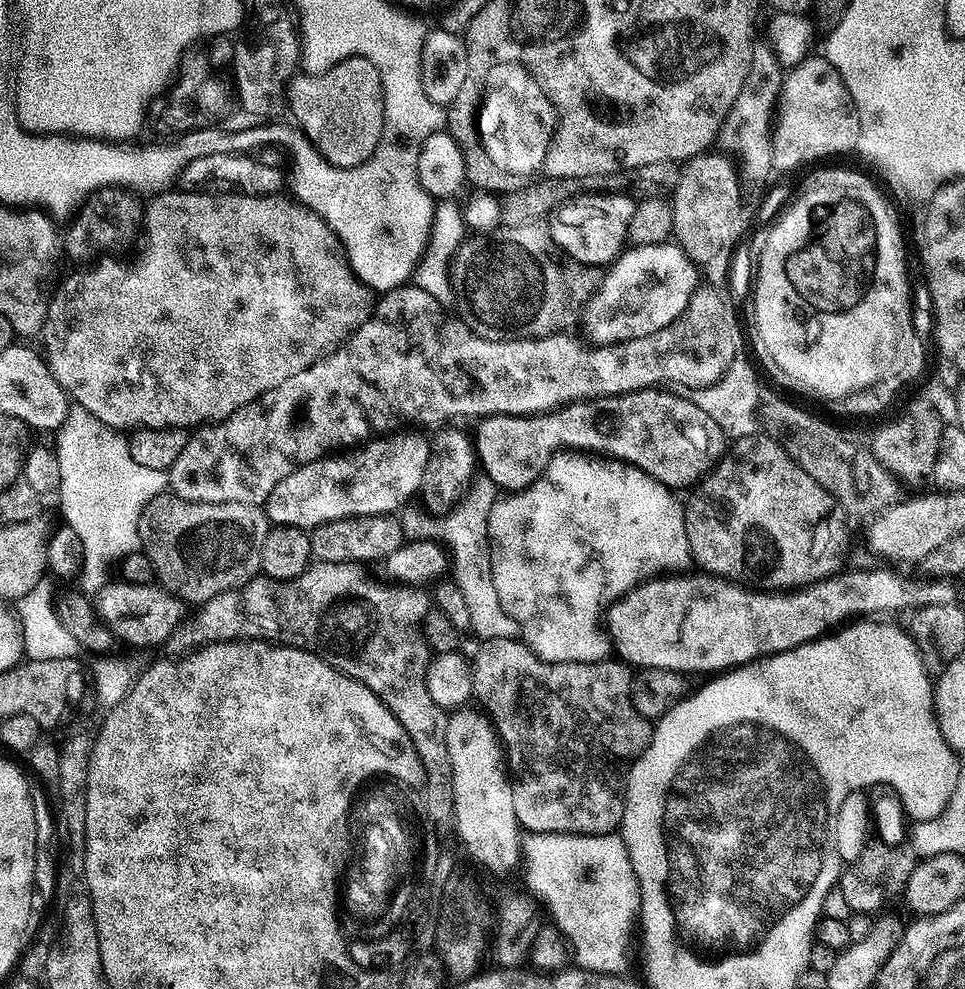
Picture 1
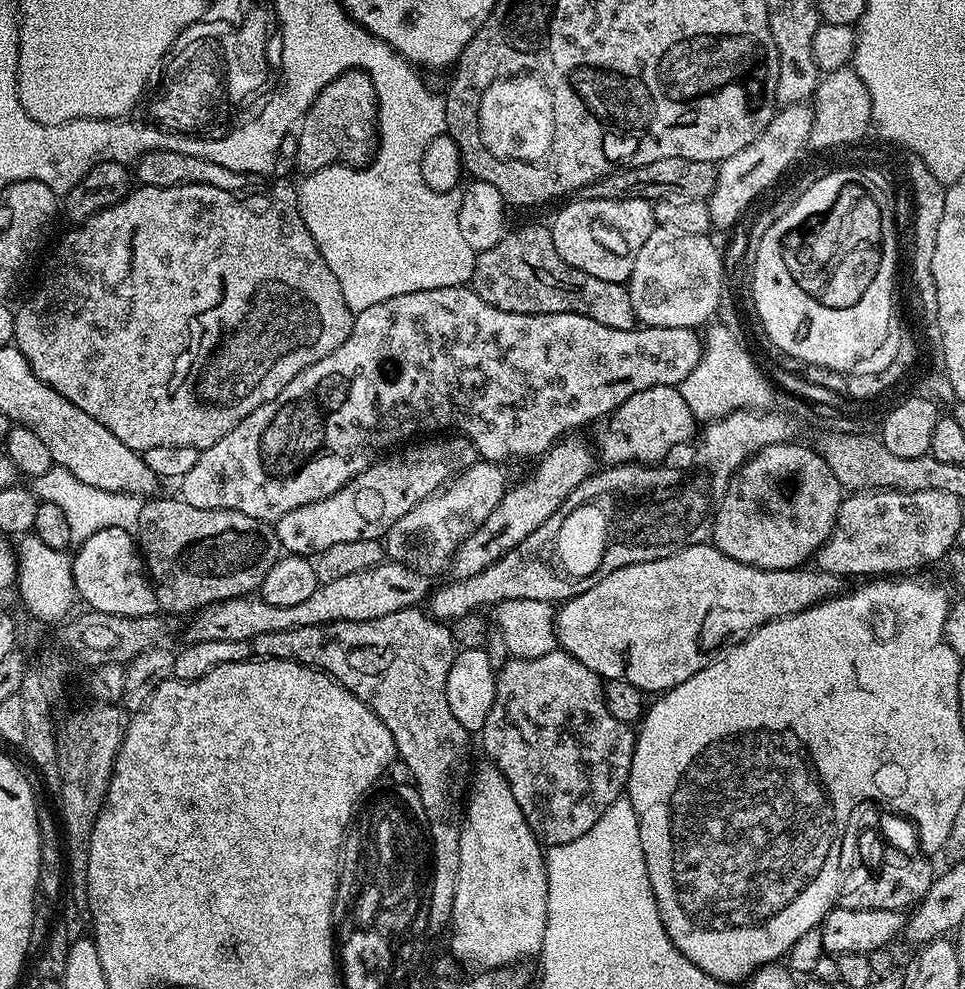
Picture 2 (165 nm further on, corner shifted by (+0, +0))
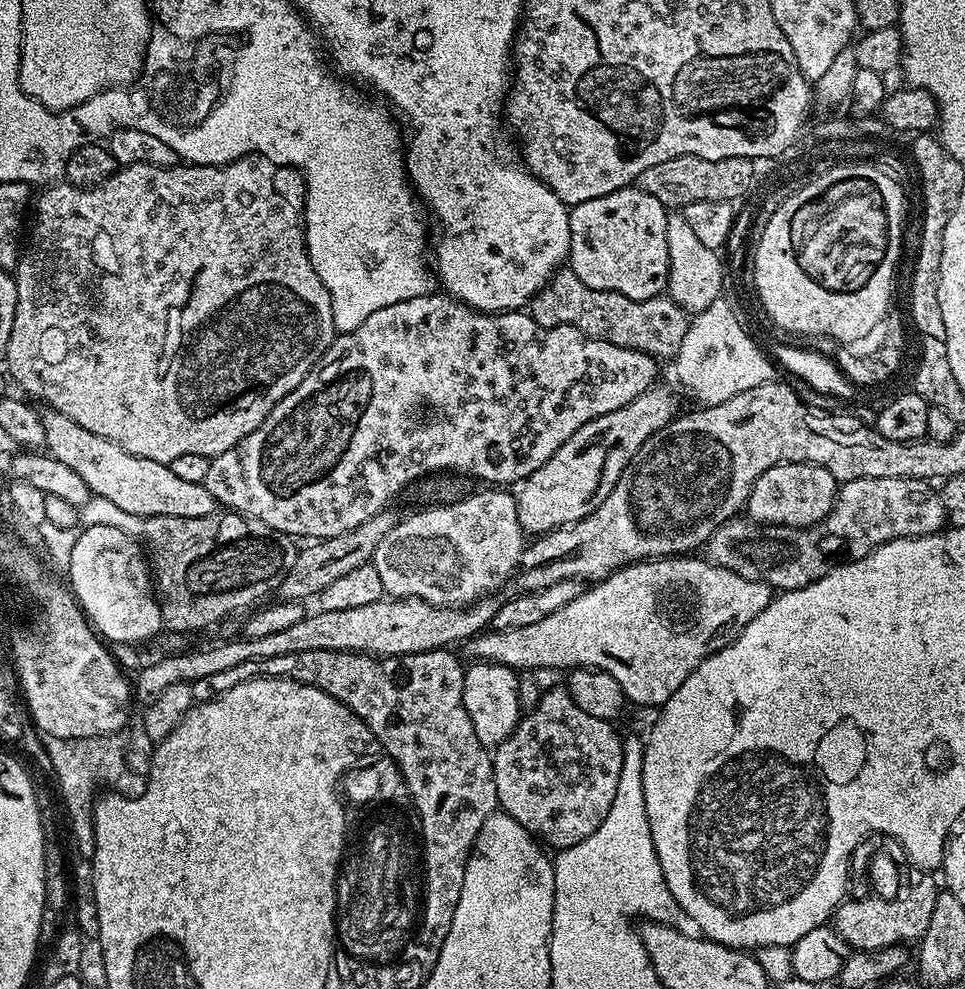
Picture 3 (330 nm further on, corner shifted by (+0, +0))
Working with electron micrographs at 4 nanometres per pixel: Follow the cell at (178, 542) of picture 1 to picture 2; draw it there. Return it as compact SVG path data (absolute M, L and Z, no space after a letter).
M148 498L141 503L135 535L155 587L156 602L161 613L195 614L202 608L209 608L211 604L255 593L262 578L266 578L270 566L274 566L274 562L282 555L278 534L271 523L225 508L198 510L198 506L190 506L179 498L156 499Z

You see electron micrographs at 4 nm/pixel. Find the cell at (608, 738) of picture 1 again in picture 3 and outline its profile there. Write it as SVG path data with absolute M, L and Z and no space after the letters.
M567 687L552 688L532 709L525 711L520 717L520 722L516 729L506 737L501 744L496 745L491 753L492 769L494 770L494 786L496 787L496 802L503 811L518 821L528 832L539 838L545 845L553 844L553 849L569 848L594 834L598 826L602 826L604 820L613 815L612 807L614 806L614 793L618 791L618 774L622 774L622 754L624 753L624 741L621 733L615 732L613 725L602 718L594 718L594 714L586 714L578 702L568 693Z

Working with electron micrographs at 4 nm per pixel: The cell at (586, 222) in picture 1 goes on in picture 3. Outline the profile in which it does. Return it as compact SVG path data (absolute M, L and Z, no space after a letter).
M629 186L602 198L575 205L569 211L570 250L567 263L572 273L594 290L617 292L626 298L649 300L668 286L670 254L666 222L670 212L658 198Z

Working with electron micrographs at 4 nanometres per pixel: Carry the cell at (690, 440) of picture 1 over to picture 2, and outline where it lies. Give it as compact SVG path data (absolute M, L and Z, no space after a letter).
M659 384L636 391L609 415L596 448L605 463L615 466L625 463L656 464L676 446L689 442L697 433L698 422L675 385Z

